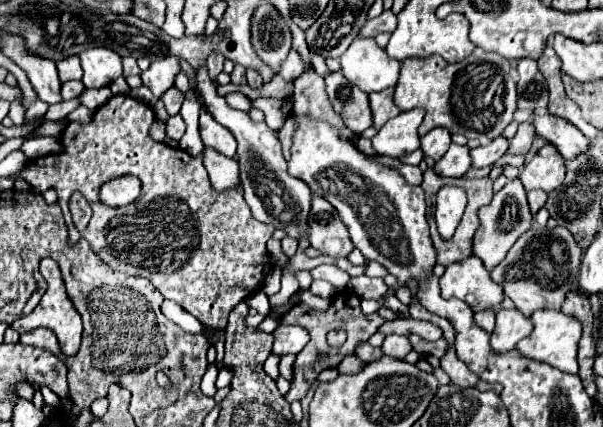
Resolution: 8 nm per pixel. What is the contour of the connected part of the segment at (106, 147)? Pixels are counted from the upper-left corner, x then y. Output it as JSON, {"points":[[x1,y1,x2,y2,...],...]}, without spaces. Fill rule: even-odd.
{"points":[[113,96,93,114,93,120,89,124,69,122,65,126,65,130,61,132,59,152,31,160,27,168,17,176,25,178,33,186,35,194,45,194,49,188,55,190,63,212,67,212,67,200,71,192,79,190,93,208,93,218,83,236,87,238,91,250,107,266,111,266,111,270,147,278,163,294,163,298,183,306,207,328,225,328,229,312,243,298,261,288,263,278,267,276,265,268,269,264,265,244,275,228,253,218,247,202,243,200,243,188,227,194,215,194,211,190,201,154,191,156,185,150,177,150,163,142,155,142,149,132,153,122,155,114,143,102,131,96],[117,174,139,176,143,188,137,202,131,202,129,206,121,208,109,208,103,202,99,202,97,190,103,182,115,178]]}

